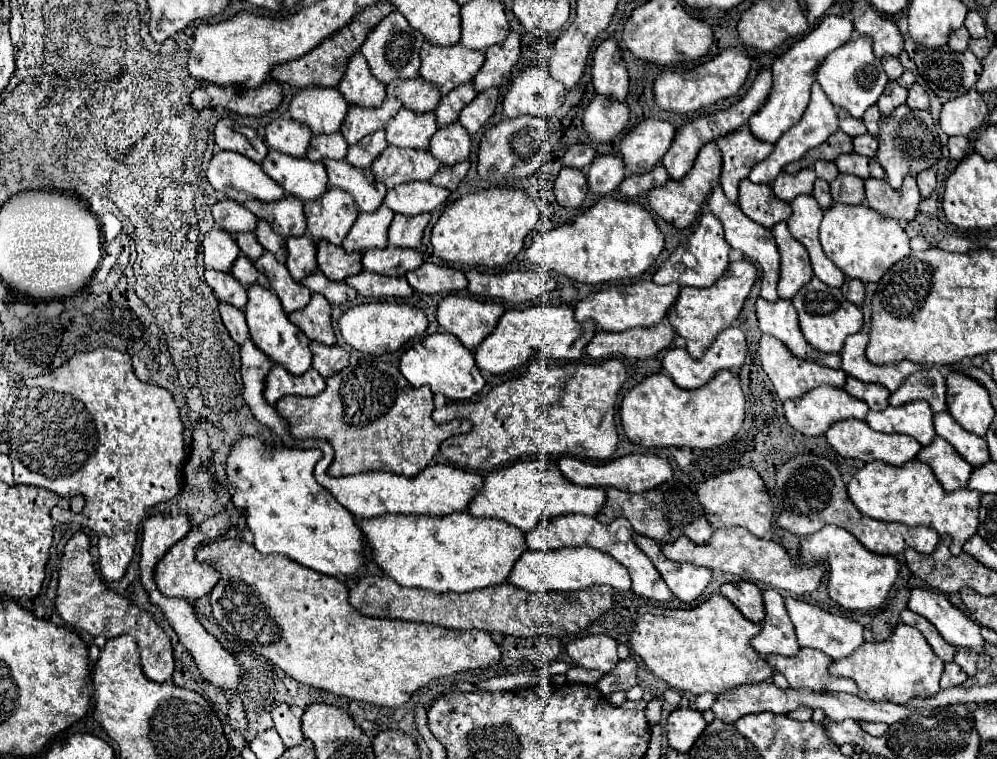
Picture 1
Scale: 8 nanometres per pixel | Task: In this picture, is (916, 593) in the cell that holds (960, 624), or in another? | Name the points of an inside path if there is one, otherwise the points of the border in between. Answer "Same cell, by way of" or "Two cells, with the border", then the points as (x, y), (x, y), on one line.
Same cell, by way of (957, 624)

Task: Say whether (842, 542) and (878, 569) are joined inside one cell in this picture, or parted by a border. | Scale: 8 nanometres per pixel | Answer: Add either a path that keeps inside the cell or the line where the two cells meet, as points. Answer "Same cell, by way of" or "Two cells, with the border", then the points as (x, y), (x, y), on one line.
Same cell, by way of (848, 560)

